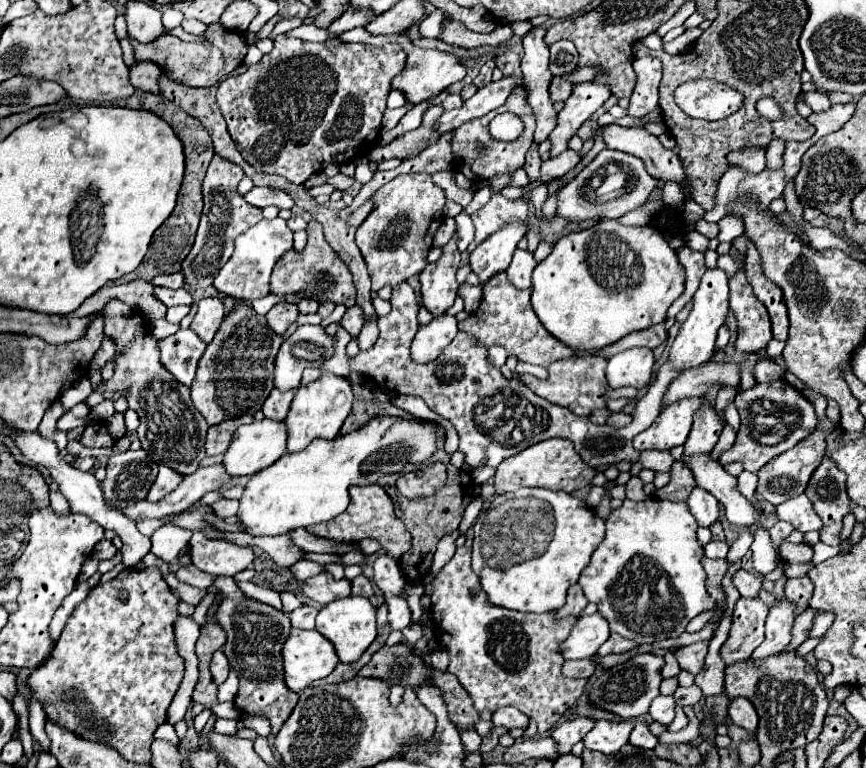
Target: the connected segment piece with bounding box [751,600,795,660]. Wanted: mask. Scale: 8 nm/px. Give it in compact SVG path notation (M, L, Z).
M777 600L777 604L769 610L769 616L767 616L765 640L751 654L751 658L753 660L765 660L773 654L783 652L791 640L793 620L795 620L795 606L789 600Z

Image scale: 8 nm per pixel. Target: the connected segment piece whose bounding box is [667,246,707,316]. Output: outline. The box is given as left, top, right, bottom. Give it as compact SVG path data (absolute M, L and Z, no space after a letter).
M687 246L685 248L681 248L679 252L679 262L681 262L681 266L685 268L685 292L683 292L683 296L679 296L673 304L671 304L671 308L669 308L669 316L677 316L677 312L693 298L693 294L697 292L697 288L699 288L699 282L701 282L701 276L705 274L705 262L703 262L703 252L695 252L695 250L689 250Z

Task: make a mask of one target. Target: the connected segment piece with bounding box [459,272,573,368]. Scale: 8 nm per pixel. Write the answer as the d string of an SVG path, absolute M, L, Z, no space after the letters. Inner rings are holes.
M505 272L495 274L483 286L481 306L477 308L477 312L469 314L469 318L459 322L459 330L465 330L467 334L473 334L487 348L493 346L493 344L499 344L509 354L517 356L521 362L537 364L537 366L543 366L543 368L549 368L549 364L555 362L555 360L573 356L573 350L569 346L565 346L563 342L553 338L543 328L543 324L539 322L539 318L535 316L535 312L531 308L529 298L531 298L531 290L529 288L527 290L519 290L507 280Z

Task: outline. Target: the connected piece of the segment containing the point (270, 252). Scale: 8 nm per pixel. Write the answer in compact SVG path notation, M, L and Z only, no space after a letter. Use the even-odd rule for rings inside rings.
M263 218L259 224L251 226L239 238L235 238L235 252L227 260L227 264L219 270L213 286L231 298L237 300L255 300L269 294L269 278L275 262L293 248L293 230L289 230L287 222L281 218L267 220Z

